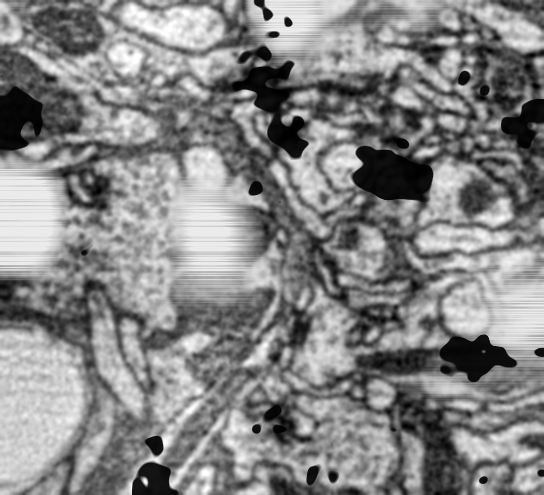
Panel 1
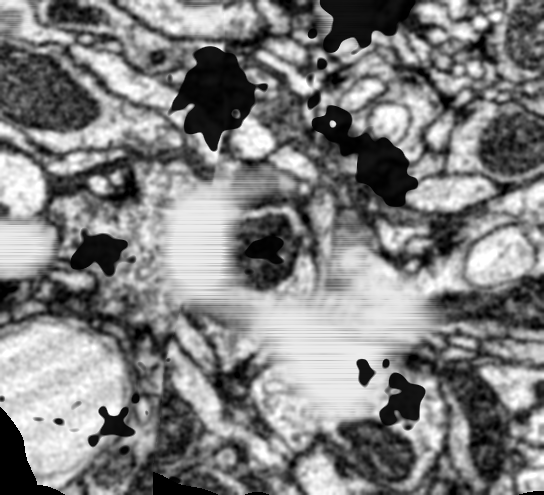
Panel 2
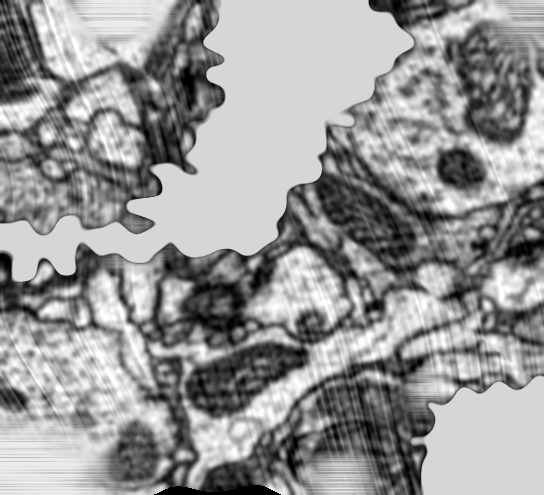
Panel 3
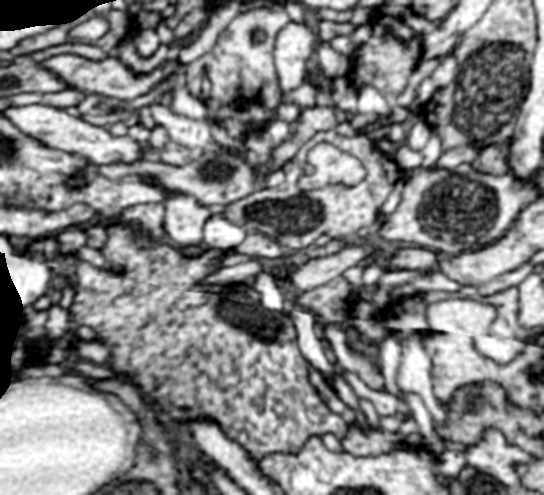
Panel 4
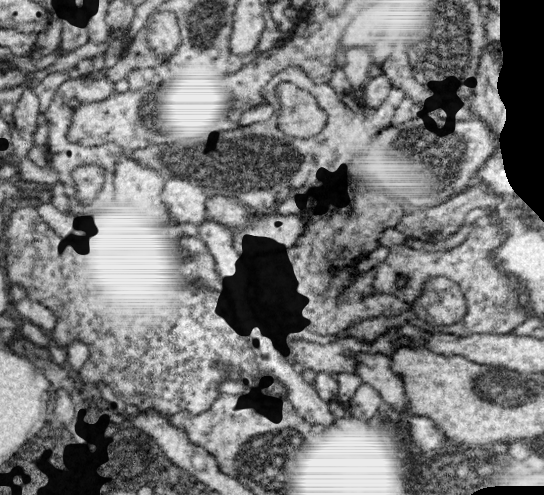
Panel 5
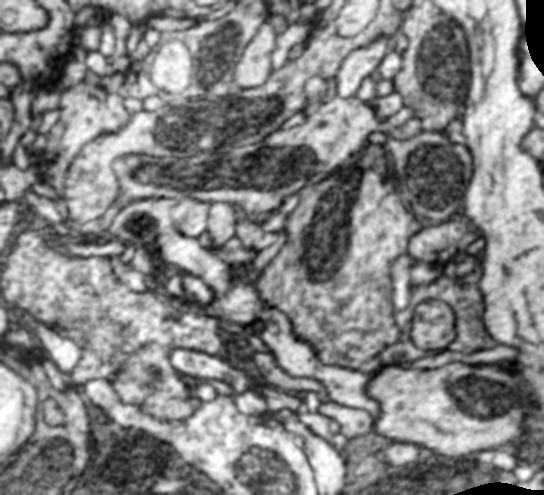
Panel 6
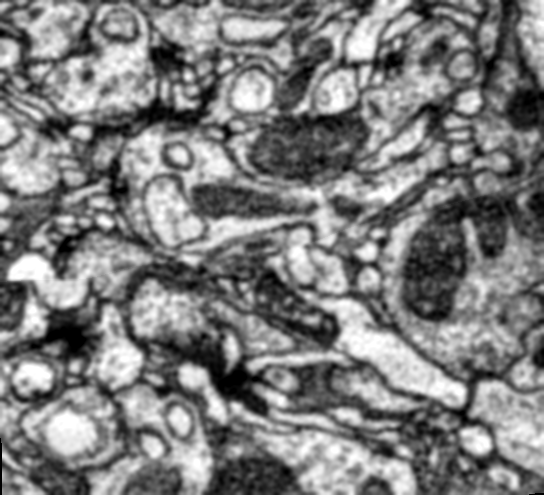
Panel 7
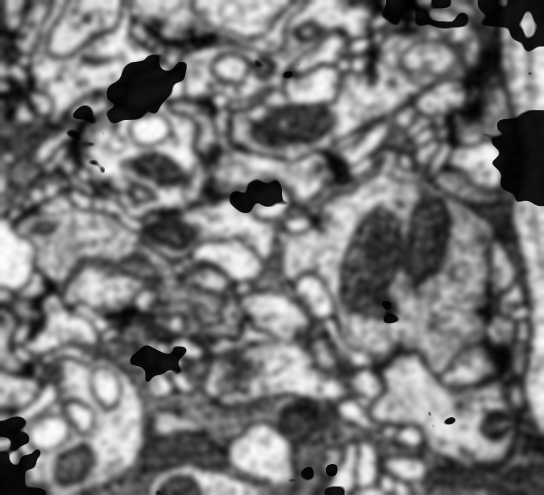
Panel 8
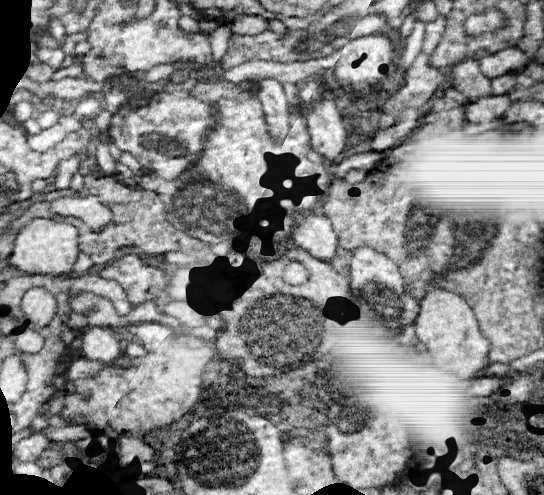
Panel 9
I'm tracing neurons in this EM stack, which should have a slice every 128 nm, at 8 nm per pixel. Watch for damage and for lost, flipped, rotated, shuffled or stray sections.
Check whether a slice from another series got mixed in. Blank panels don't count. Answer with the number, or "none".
3

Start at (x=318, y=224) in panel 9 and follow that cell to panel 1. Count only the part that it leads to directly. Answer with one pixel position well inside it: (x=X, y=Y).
(x=204, y=168)

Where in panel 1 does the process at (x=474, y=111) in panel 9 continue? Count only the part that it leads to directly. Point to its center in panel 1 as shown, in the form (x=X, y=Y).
(x=450, y=122)

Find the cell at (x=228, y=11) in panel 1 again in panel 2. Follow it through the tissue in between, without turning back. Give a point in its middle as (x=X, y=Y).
(x=279, y=17)

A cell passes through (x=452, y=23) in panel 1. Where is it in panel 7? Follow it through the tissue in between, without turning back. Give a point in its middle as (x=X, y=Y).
(x=488, y=37)

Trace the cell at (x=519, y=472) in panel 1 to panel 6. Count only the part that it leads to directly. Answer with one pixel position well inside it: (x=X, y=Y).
(x=399, y=454)

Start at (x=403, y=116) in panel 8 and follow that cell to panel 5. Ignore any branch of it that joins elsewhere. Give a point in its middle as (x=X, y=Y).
(x=436, y=61)

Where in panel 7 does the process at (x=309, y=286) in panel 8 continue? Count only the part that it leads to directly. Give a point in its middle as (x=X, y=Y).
(x=368, y=279)

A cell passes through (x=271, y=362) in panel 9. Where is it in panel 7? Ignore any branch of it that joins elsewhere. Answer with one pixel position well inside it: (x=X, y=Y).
(x=365, y=384)

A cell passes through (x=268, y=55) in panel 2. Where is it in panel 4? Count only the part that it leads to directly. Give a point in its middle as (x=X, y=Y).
(x=278, y=131)

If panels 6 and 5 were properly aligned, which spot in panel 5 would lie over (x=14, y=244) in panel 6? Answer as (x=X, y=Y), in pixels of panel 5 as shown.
(x=18, y=233)

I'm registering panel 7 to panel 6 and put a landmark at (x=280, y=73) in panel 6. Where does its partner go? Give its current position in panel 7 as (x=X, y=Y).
(x=361, y=99)

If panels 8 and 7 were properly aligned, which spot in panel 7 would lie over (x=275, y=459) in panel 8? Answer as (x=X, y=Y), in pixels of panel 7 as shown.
(x=350, y=473)

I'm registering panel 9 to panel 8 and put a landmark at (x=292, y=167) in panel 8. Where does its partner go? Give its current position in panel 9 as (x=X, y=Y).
(x=352, y=122)

